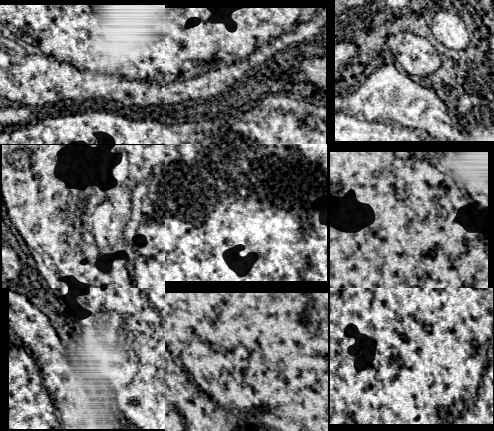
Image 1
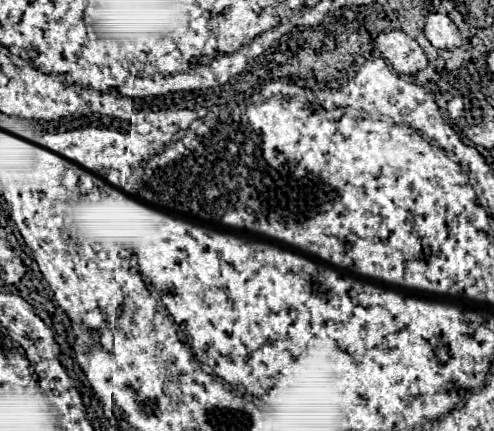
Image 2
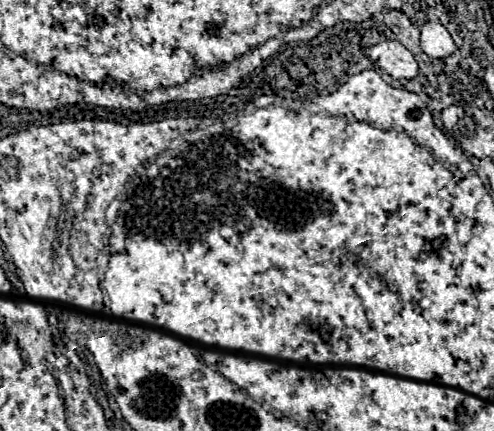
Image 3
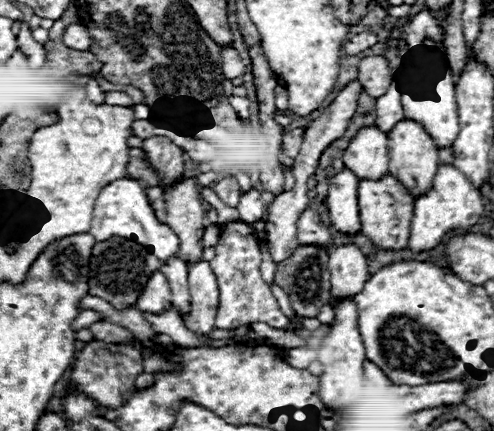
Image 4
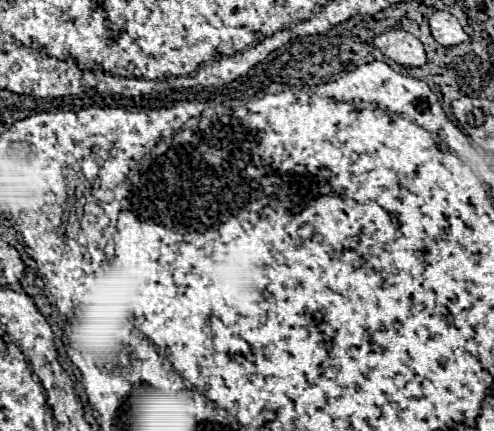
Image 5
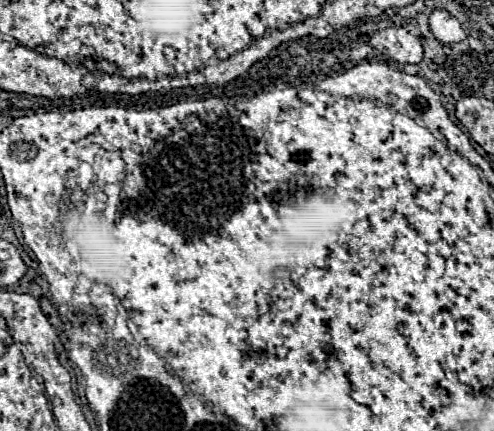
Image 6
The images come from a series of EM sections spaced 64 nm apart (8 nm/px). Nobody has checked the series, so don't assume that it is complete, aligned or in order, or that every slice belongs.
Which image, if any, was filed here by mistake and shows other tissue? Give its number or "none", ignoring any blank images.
4

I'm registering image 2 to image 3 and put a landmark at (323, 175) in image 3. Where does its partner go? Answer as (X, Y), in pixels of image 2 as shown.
(328, 164)

